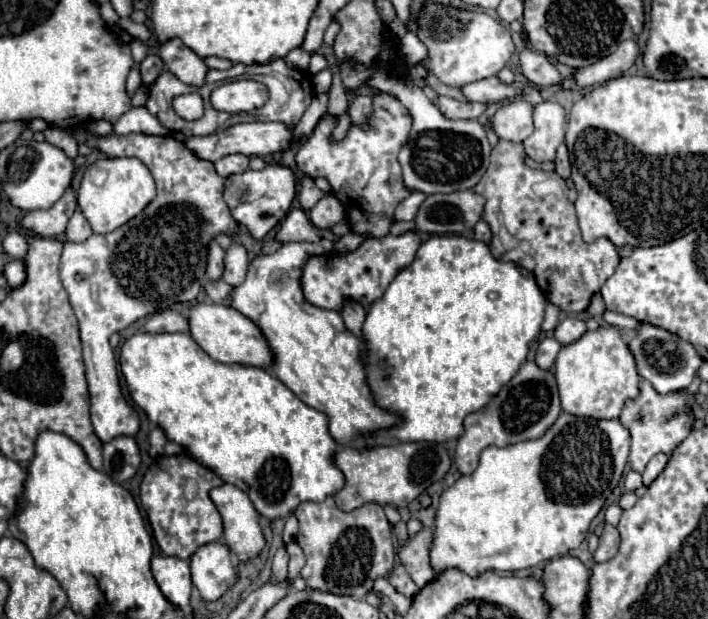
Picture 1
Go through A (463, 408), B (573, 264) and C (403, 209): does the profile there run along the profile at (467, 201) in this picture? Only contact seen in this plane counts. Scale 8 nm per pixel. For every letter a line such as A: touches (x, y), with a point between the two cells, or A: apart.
A: touches (444, 233)
B: touches (484, 201)
C: touches (418, 207)

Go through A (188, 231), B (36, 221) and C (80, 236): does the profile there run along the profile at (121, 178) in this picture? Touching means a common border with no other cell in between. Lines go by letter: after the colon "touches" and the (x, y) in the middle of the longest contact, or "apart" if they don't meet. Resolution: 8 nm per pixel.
A: touches (147, 203)
B: touches (76, 199)
C: touches (86, 218)

